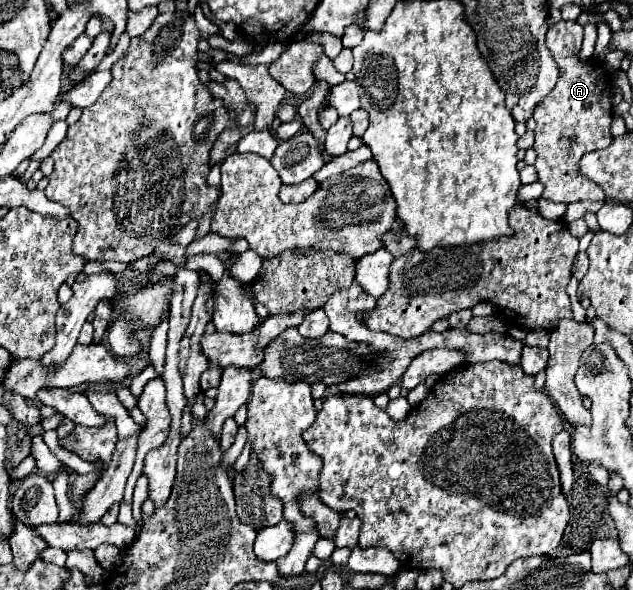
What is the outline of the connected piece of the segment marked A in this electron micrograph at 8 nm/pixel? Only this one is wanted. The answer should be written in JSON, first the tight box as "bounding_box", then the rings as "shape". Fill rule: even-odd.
{"bounding_box":[534,21,612,203],"shape":[[[558,21],[550,25],[546,33],[546,45],[552,51],[552,57],[560,69],[558,81],[534,109],[536,121],[536,173],[538,181],[544,185],[542,199],[554,203],[576,203],[576,201],[604,201],[604,191],[590,179],[578,173],[578,161],[584,153],[602,149],[612,141],[610,135],[610,121],[612,121],[612,75],[604,65],[596,63],[582,63],[578,59],[578,51],[582,45],[582,25],[576,21]],[[606,77],[606,87],[604,87]]]}

